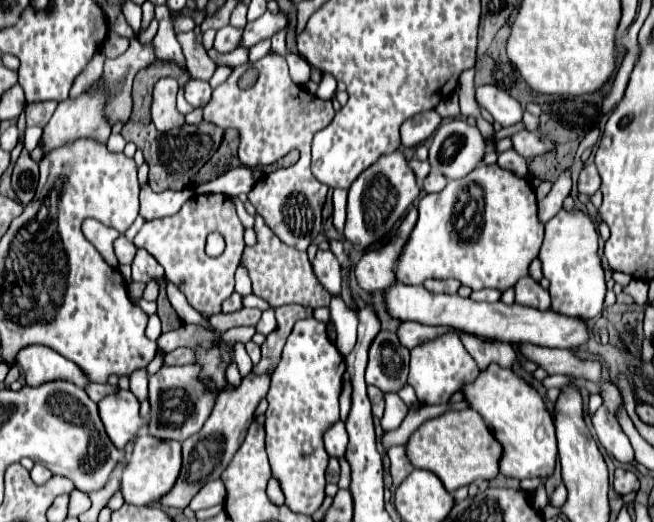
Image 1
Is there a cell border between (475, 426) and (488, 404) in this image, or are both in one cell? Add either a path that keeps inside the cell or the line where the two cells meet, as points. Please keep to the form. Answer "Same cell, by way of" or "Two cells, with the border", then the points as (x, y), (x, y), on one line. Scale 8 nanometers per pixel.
Two cells, with the border (469, 409), (478, 411), (479, 415), (483, 416), (487, 427), (491, 430), (491, 433), (494, 433), (499, 445), (502, 445), (502, 456)

